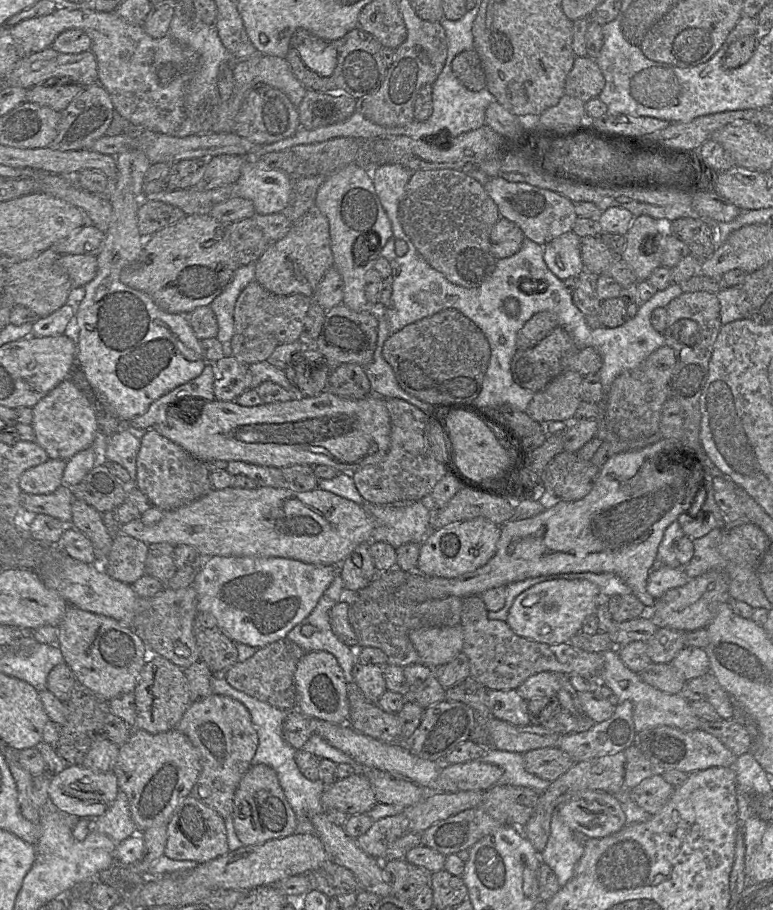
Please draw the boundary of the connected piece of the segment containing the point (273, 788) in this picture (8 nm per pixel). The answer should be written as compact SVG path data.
M269 765L251 766L243 775L233 800L234 830L243 846L262 844L295 833L297 817L287 800L276 771Z

